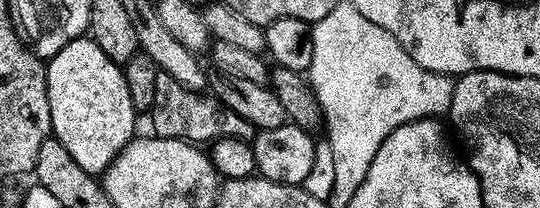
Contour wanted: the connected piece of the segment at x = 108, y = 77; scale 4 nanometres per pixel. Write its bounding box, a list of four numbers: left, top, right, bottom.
[45,38,135,174]

